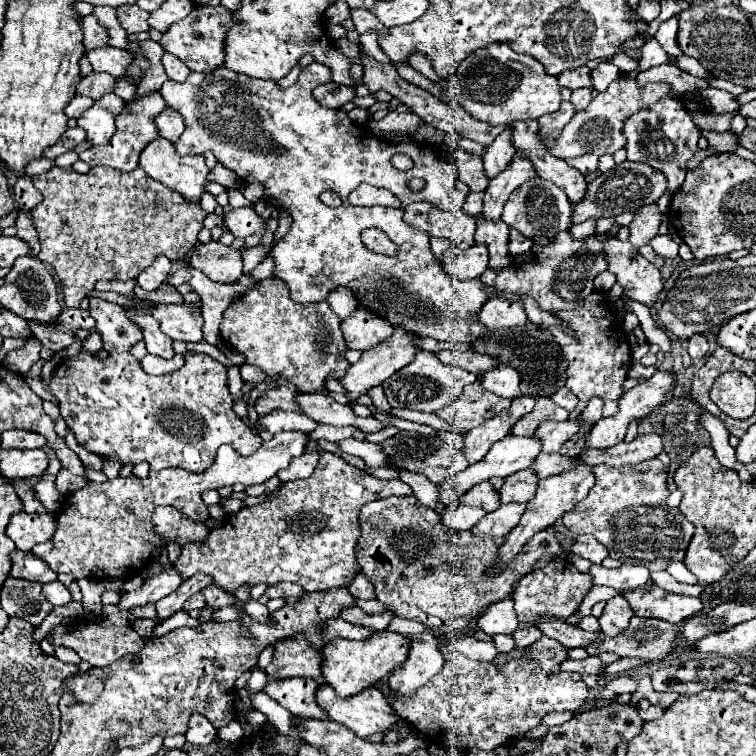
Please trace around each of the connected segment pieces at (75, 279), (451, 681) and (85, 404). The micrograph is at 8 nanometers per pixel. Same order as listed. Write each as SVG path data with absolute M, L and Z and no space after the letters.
M52 167L50 171L32 177L32 183L42 193L42 201L32 209L32 225L42 245L38 259L50 265L58 275L66 307L80 307L80 301L100 279L136 279L138 273L142 273L160 253L170 261L184 259L198 243L202 221L208 215L198 201L184 199L160 181L146 177L142 169L122 173L112 167L92 167L86 175L82 175L74 169Z
M540 637L532 647L528 647L524 657L510 659L506 665L496 667L492 663L474 661L458 653L452 645L446 645L442 649L444 655L444 667L442 671L420 691L416 691L416 697L412 701L396 701L392 697L394 711L408 719L424 737L428 737L430 743L442 745L442 747L455 747L468 750L472 747L492 751L498 745L506 745L506 741L518 739L522 733L526 733L530 727L536 727L548 713L552 711L574 711L588 699L588 687L580 679L578 673L564 673L558 669L560 661L564 661L566 647L558 641L552 641L548 637Z
M92 297L90 315L96 319L102 349L110 349L110 357L100 359L96 353L80 349L78 355L62 359L52 379L44 383L82 447L122 465L146 461L152 471L180 467L190 473L204 473L224 443L232 445L240 455L250 455L262 445L262 439L234 415L234 401L226 385L226 367L220 361L206 353L188 353L186 363L178 371L152 377L144 373L140 359L130 353L132 345L142 337L124 309Z

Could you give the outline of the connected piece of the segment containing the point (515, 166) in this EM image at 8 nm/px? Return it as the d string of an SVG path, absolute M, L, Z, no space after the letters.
M516 153L514 159L510 161L510 165L498 173L496 177L490 179L490 185L486 189L484 195L484 207L482 213L488 219L500 219L504 201L508 199L508 195L512 191L516 191L522 183L536 179L536 169L532 165L532 161L524 155L524 153Z

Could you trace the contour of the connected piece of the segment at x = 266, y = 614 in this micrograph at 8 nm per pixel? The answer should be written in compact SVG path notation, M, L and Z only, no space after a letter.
M248 601L244 609L246 609L246 613L248 613L252 619L256 619L256 621L260 621L260 623L272 623L272 615L270 615L270 611L266 609L266 605L262 605L262 603L258 603L258 601Z

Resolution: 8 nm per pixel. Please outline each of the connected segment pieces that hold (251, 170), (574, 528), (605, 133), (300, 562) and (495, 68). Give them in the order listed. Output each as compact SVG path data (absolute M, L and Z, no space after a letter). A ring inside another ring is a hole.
M310 63L302 69L298 81L288 87L280 89L276 81L264 81L264 79L250 79L248 75L236 73L222 67L216 67L212 71L192 71L186 81L166 81L160 89L164 101L168 107L176 109L184 119L184 133L174 143L176 151L180 155L202 155L204 151L212 151L216 159L230 171L234 171L242 181L246 183L262 183L264 185L264 199L270 201L274 207L290 211L294 223L290 231L270 249L270 255L276 259L274 275L288 283L292 299L298 303L314 303L324 301L330 293L330 289L338 285L352 287L364 305L380 313L382 317L388 317L392 325L404 325L412 333L420 337L432 337L440 341L460 341L460 343L472 343L482 333L486 333L486 327L476 321L476 313L480 305L486 301L484 287L480 281L458 281L448 275L442 261L432 255L430 251L430 237L428 233L408 225L404 221L404 207L392 209L392 207L354 207L348 201L348 195L360 185L368 183L374 187L382 187L392 191L402 205L410 205L416 201L430 201L436 203L442 209L460 209L464 205L466 195L456 191L454 181L458 179L456 167L450 165L450 161L440 161L434 155L434 147L422 145L422 143L382 143L378 141L368 127L360 127L348 119L348 115L342 109L324 109L312 99L312 89L330 83L332 71L328 65L322 63ZM394 153L410 155L414 161L414 167L408 171L398 171L390 159ZM422 177L426 179L426 185L422 191L410 189L410 179ZM324 191L336 191L342 199L342 205L332 209L320 201L320 193ZM366 227L378 227L382 229L398 247L400 253L396 257L378 255L366 249L360 241L360 231Z
M648 459L624 467L596 465L592 471L596 483L584 501L564 513L564 527L574 535L594 535L610 551L610 557L620 563L638 563L650 571L662 571L668 563L682 561L694 525L678 509L666 505L670 493L666 487L668 467L658 459Z
M620 77L604 93L598 93L586 109L578 111L570 119L570 123L560 131L558 139L552 139L552 137L544 137L544 139L538 137L538 139L552 155L556 155L560 159L572 159L572 157L580 157L584 153L598 153L598 155L610 153L612 155L614 151L624 147L624 135L620 133L620 125L624 123L624 117L628 117L628 113L636 113L636 109L640 109L644 105L654 105L658 101L658 97L662 97L662 95L678 97L680 101L684 101L680 95L672 93L672 89L666 83L652 83L652 85L646 85L646 89L638 89L634 79Z
M324 451L320 453L320 461L308 479L288 481L280 487L276 495L272 495L264 503L254 507L242 507L238 511L238 517L228 515L222 527L212 529L208 537L208 545L186 545L174 567L184 581L196 573L206 573L212 577L216 587L232 595L238 591L238 587L244 585L252 589L258 583L272 585L280 581L298 583L308 593L328 591L332 587L348 587L352 577L360 571L354 555L356 539L360 535L358 533L360 507L372 499L386 499L390 495L412 495L412 489L400 479L392 479L392 481L376 479L366 471L352 467L340 455Z
M490 43L488 47L476 49L474 53L466 55L466 59L458 65L456 73L440 79L440 87L444 87L448 101L460 103L472 117L486 121L490 125L510 125L514 121L526 121L526 119L538 119L540 115L554 113L560 107L560 85L556 77L548 75L544 67L530 55L514 51L508 43Z

